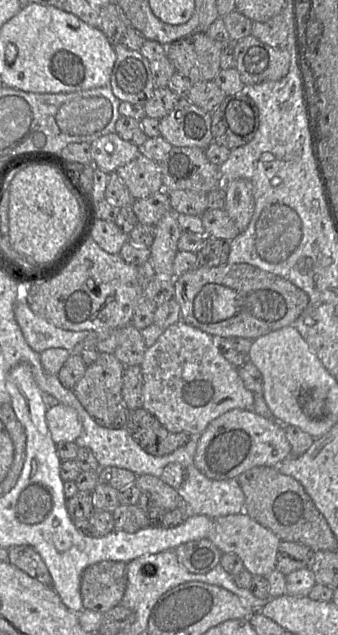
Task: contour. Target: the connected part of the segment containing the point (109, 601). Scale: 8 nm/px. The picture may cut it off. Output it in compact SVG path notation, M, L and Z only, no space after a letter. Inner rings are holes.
M101 561L85 568L80 584L83 609L105 613L120 605L127 588L128 563Z

